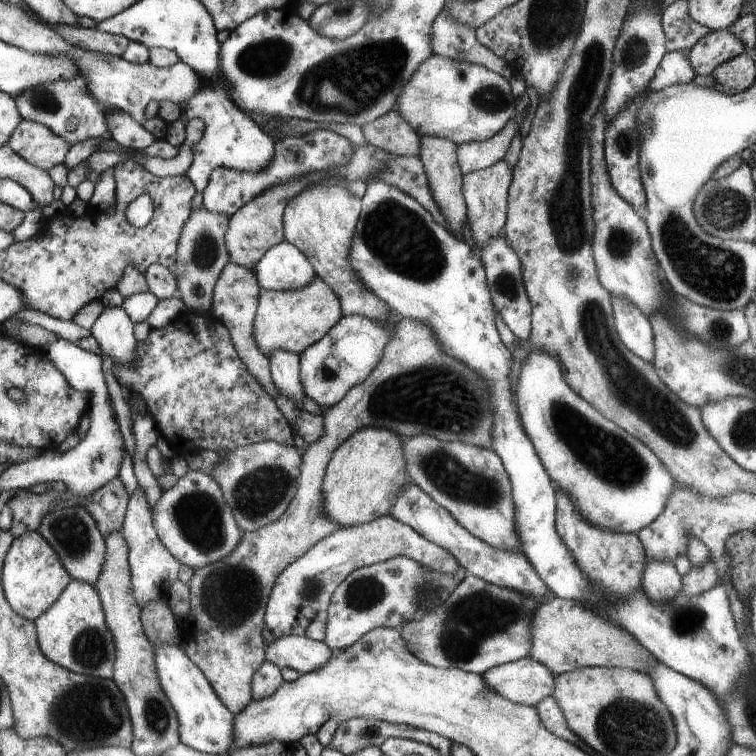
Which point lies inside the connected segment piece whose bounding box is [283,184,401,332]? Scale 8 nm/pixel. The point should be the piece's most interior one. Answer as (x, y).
(321, 221)

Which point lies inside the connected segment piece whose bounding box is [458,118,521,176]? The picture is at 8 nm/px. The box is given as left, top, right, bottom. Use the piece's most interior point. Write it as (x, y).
(476, 155)

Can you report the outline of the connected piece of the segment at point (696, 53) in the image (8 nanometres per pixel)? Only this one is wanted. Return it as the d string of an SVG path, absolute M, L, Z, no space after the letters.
M711 30L706 36L702 36L694 47L690 49L690 63L699 75L712 75L712 72L724 62L750 53L738 36L734 36L730 30Z

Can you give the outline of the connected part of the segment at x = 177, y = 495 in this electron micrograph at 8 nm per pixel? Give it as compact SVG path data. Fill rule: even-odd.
M188 470L178 482L162 492L162 498L152 508L152 519L160 541L181 564L195 570L224 558L242 540L230 506L226 504L216 480L200 470Z

